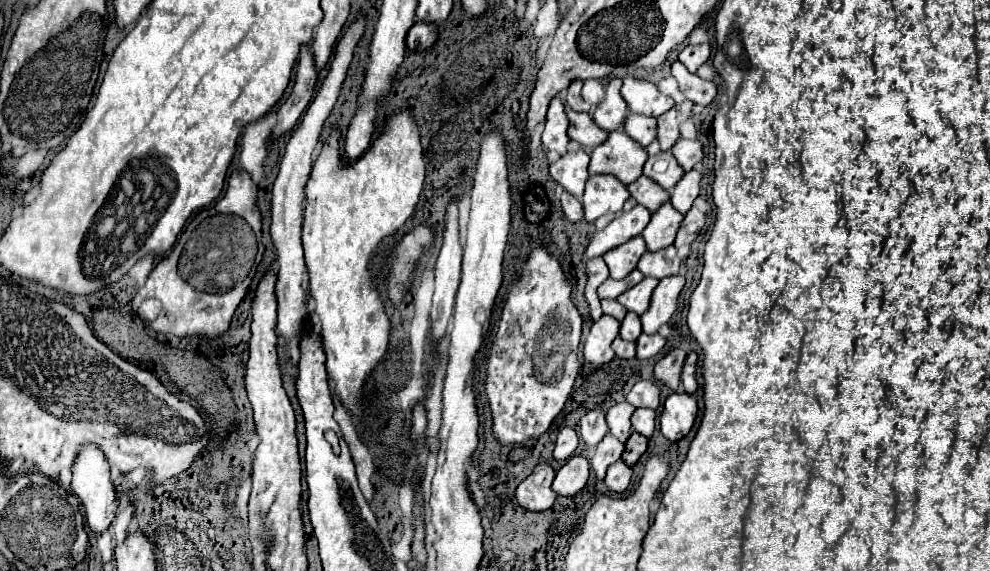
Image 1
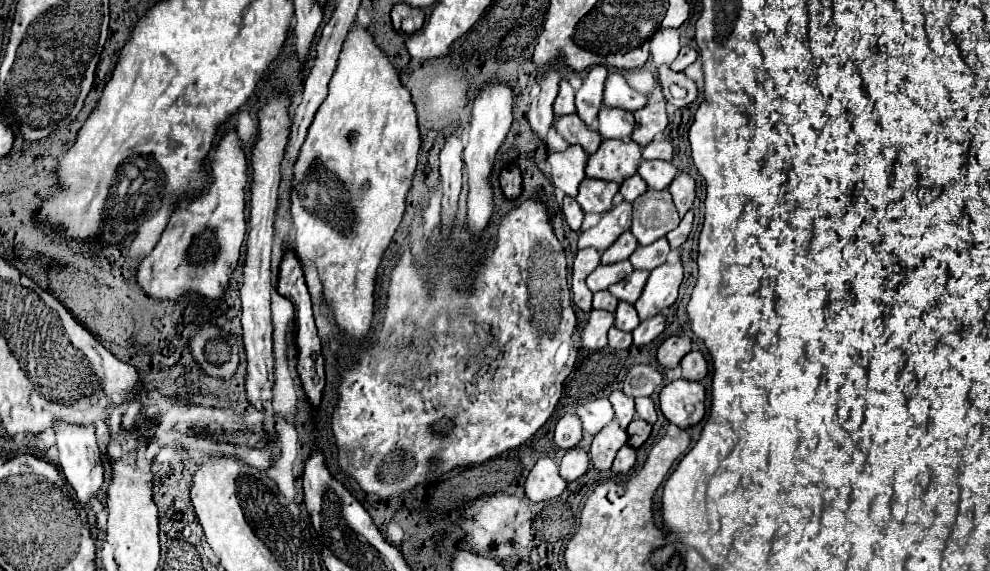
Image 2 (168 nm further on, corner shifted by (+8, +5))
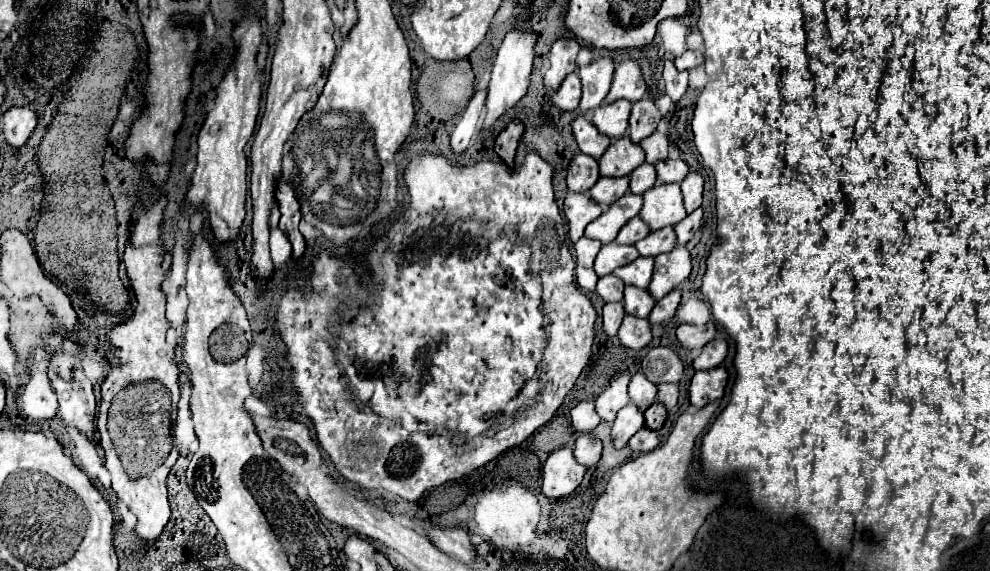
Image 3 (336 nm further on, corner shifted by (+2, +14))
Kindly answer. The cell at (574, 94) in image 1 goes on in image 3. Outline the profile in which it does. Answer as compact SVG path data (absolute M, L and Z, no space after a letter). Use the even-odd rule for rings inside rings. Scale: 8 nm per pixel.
M578 73L566 75L560 89L554 93L554 105L560 111L576 111L580 105L580 77Z

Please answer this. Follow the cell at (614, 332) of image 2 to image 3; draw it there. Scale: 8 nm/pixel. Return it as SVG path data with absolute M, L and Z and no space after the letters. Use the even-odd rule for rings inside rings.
M626 315L620 329L618 329L618 339L622 341L624 347L630 347L630 349L646 347L650 343L650 339L652 339L648 321L640 319L640 317Z

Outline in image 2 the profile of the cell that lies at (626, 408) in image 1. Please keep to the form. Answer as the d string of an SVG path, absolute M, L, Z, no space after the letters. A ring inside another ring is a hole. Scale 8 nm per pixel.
M616 390L612 392L610 396L610 402L614 406L614 412L616 412L616 420L622 428L628 428L628 424L636 418L636 408L634 408L634 398L626 396L622 390Z

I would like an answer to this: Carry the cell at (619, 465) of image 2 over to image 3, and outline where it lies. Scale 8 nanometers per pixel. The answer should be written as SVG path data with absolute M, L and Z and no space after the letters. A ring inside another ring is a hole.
M640 429L636 431L630 441L628 441L628 447L636 453L646 453L646 451L652 451L656 445L658 445L658 433L656 431L650 431L650 429Z

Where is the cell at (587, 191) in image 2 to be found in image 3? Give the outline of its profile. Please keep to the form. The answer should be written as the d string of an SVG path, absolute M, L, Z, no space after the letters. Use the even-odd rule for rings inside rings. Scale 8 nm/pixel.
M600 177L592 189L588 189L588 195L600 203L600 205L612 205L616 199L620 199L628 191L630 177Z

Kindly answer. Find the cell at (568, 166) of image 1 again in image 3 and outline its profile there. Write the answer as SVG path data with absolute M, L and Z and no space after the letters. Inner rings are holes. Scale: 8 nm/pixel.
M580 153L570 159L568 175L566 175L566 183L568 183L570 191L584 193L598 181L598 177L600 177L598 175L598 161L594 157Z

